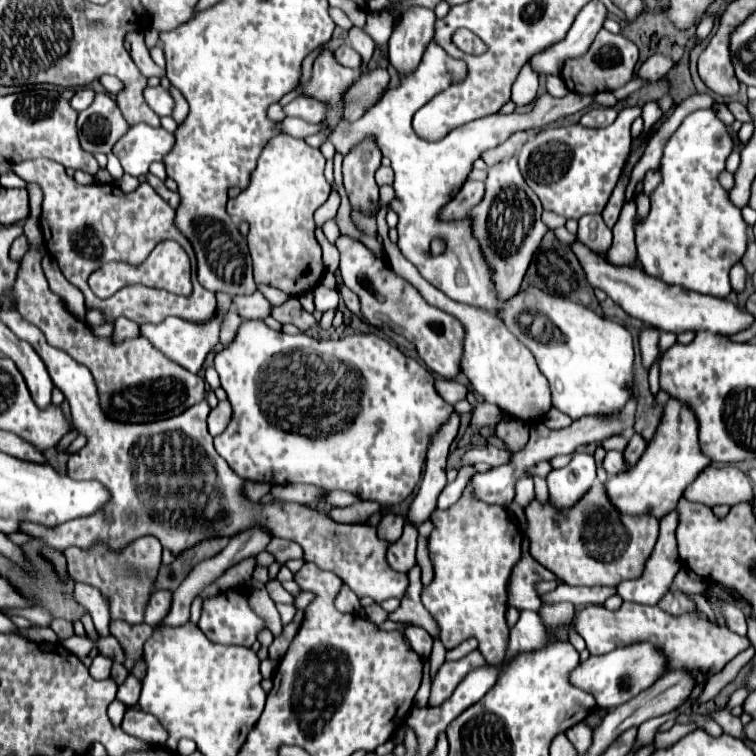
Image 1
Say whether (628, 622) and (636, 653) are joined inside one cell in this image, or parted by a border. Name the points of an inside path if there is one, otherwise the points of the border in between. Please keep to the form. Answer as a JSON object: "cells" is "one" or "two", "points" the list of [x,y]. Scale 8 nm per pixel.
{"cells":"two","points":[[591,655],[608,654],[620,647],[646,642],[652,644],[656,649],[660,649],[661,654],[665,656],[667,663],[664,667],[664,673]]}

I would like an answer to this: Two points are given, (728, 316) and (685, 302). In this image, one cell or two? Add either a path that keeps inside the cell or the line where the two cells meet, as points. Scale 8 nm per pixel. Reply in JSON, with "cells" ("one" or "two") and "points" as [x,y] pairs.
{"cells":"one","points":[[707,304]]}

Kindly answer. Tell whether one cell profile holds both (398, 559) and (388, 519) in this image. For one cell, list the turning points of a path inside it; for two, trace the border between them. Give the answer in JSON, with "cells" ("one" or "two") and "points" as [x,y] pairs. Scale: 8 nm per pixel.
{"cells":"two","points":[[392,543],[395,543],[402,536],[406,521]]}

